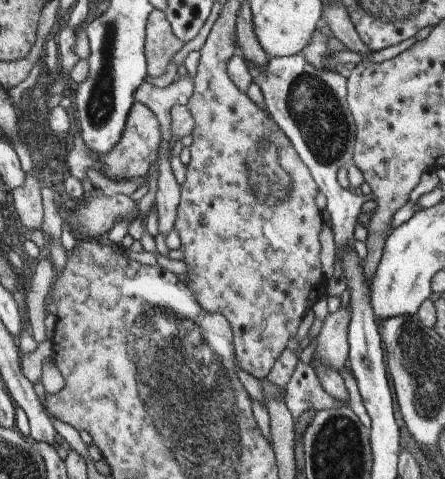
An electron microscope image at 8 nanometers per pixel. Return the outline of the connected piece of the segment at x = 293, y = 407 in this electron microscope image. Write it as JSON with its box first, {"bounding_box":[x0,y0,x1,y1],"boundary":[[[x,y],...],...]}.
{"bounding_box":[285,361,349,419],"boundary":[[[298,361],[292,380],[286,384],[285,403],[293,417],[297,419],[309,410],[330,410],[344,408],[349,404],[342,404],[334,400],[320,383],[311,364]]]}

